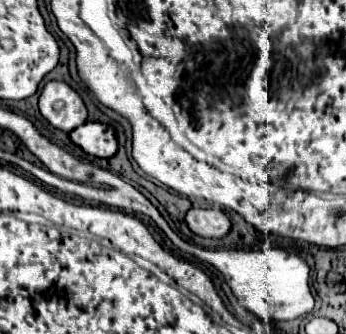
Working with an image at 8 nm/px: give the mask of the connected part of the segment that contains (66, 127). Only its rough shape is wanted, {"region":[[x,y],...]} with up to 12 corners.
{"region":[[65,81],[39,95],[41,115],[61,131],[87,121],[81,95]]}

